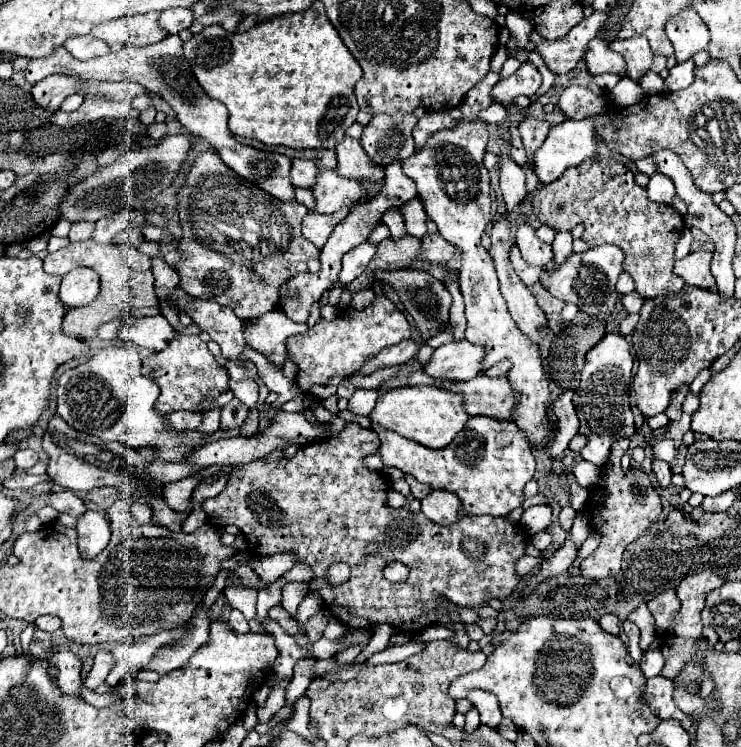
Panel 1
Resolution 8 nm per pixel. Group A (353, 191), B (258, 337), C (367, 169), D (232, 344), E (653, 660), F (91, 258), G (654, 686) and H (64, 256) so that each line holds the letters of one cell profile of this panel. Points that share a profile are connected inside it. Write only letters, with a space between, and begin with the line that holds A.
A
B
C
D
E
F H
G

